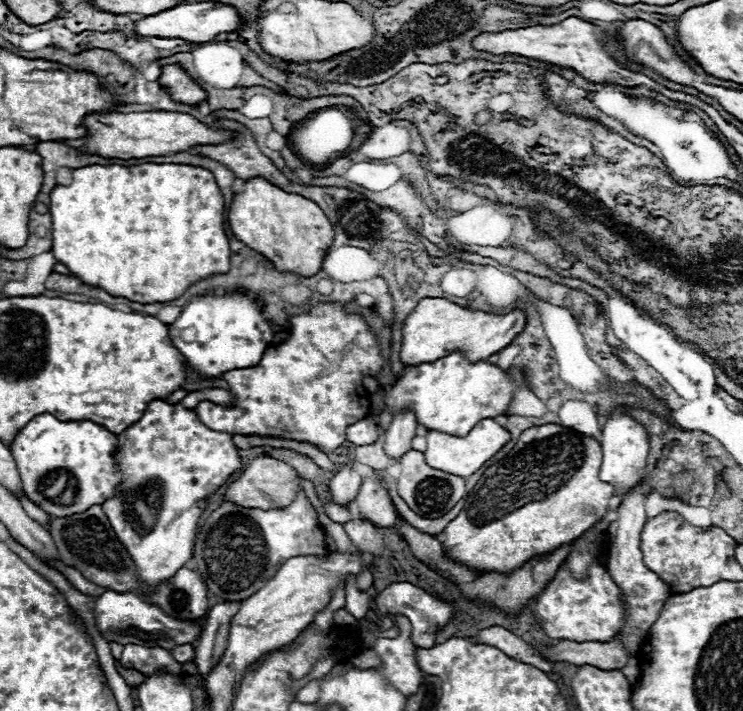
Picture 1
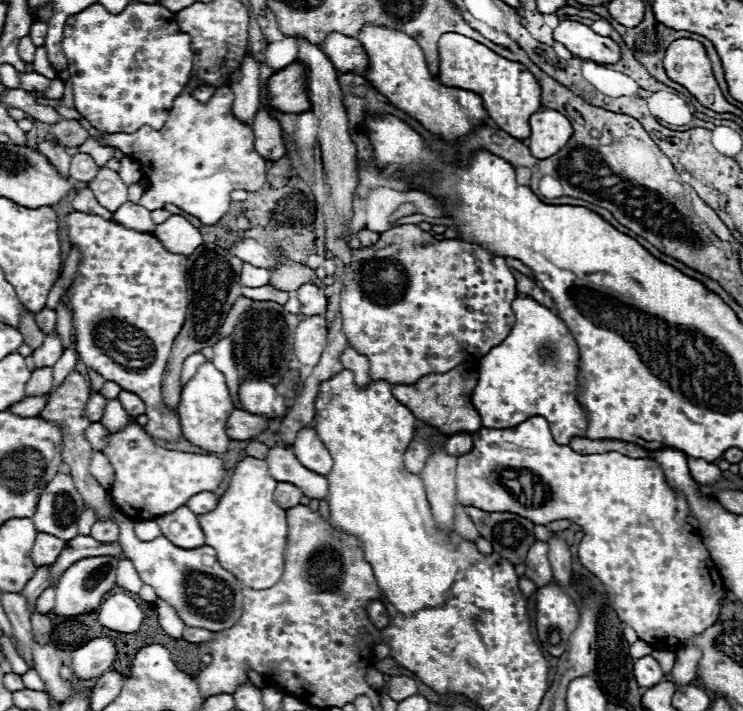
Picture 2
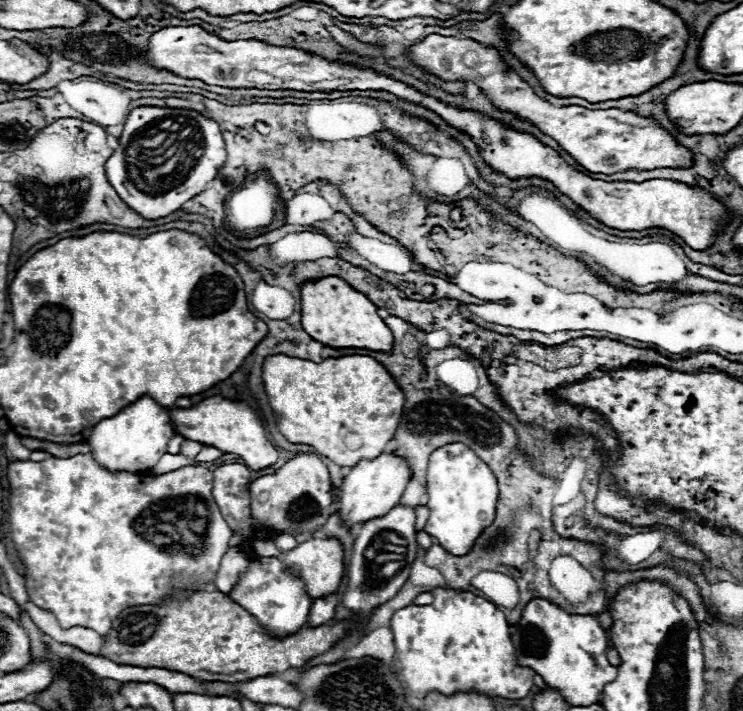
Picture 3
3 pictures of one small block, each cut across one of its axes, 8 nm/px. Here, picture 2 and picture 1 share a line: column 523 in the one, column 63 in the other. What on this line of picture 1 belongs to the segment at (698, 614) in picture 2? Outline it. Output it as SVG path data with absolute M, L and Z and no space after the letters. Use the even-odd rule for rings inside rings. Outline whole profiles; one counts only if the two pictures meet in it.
M52 414L32 418L10 444L26 496L50 516L68 516L102 504L120 482L114 462L118 436L94 422L60 422Z

